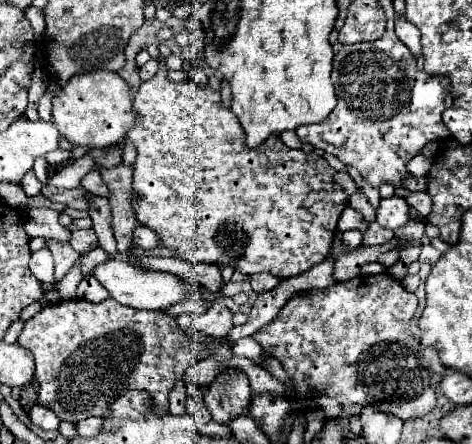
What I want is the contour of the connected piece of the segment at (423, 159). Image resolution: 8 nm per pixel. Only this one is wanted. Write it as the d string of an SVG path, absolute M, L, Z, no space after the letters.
M422 154L416 155L407 165L407 170L413 176L425 177L428 175L434 160Z

